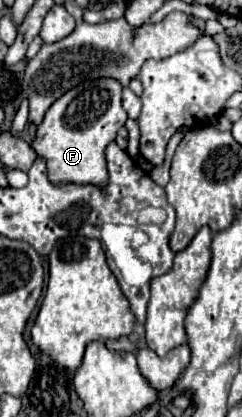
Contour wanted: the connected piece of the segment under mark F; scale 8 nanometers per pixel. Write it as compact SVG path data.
M116 79L82 81L50 105L38 125L32 147L38 157L46 159L52 183L104 185L108 179L104 149L116 139L120 123L124 125L126 119L128 115L122 109L122 85Z

